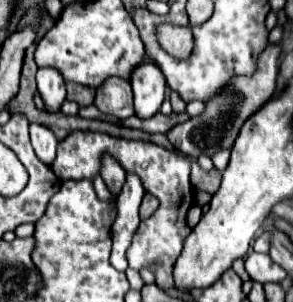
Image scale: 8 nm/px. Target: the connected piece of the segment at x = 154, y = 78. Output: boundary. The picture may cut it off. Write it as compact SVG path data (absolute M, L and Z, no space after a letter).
M152 62L140 64L138 68L134 68L134 72L130 76L130 84L134 90L136 116L152 118L164 102L164 94L166 94L164 74Z

